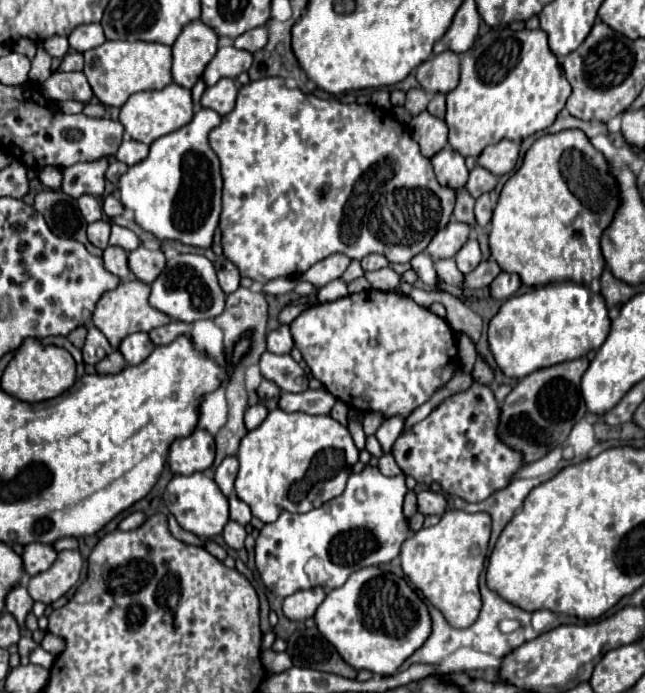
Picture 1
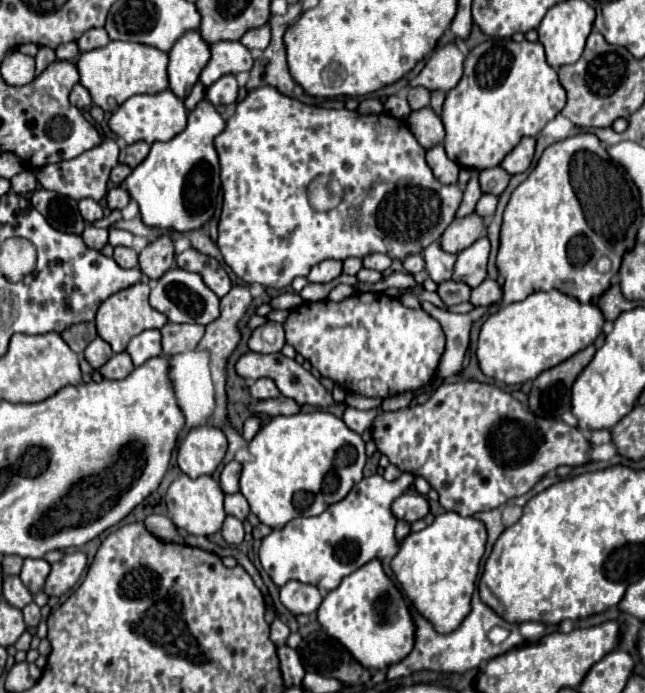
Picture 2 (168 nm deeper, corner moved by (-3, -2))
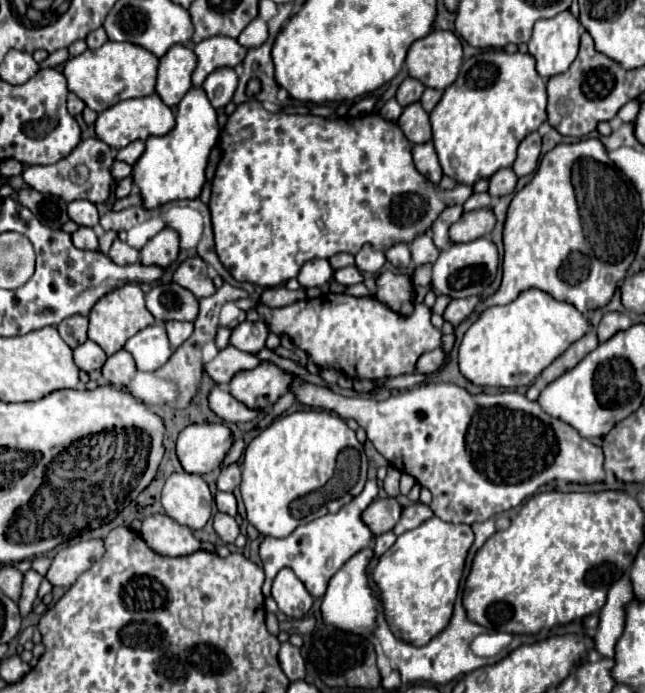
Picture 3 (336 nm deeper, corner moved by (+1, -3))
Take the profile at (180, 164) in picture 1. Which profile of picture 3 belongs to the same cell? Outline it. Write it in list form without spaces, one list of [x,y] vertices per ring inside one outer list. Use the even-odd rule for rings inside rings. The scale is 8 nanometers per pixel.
[[[202,88],[190,90],[176,112],[176,126],[166,136],[150,136],[146,140],[146,150],[132,166],[134,186],[140,190],[144,208],[158,208],[174,200],[194,200],[200,198],[202,186],[206,182],[206,166],[210,150],[218,140],[220,128],[216,110],[212,108],[206,92]]]

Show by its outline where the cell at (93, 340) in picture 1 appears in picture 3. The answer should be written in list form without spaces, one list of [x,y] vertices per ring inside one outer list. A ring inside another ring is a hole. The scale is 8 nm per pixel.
[[[86,340],[84,344],[80,344],[76,350],[74,350],[74,362],[80,370],[84,372],[90,372],[90,370],[96,370],[96,368],[102,368],[102,364],[106,362],[106,354],[104,350],[92,342],[92,340]]]

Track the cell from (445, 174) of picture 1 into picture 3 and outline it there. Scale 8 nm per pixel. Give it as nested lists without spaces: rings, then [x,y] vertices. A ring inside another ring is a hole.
[[[426,142],[426,144],[418,144],[412,148],[412,156],[414,156],[414,164],[418,168],[418,172],[428,178],[430,182],[438,184],[442,180],[442,168],[440,168],[440,162],[438,162],[438,154],[436,154],[436,148],[432,142]]]

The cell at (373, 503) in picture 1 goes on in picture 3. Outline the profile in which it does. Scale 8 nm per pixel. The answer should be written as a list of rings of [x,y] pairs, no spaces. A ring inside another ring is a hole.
[[[369,479],[364,490],[358,496],[354,496],[354,500],[350,504],[342,506],[336,514],[326,514],[326,516],[320,516],[308,524],[302,524],[286,538],[266,536],[260,544],[260,558],[262,558],[264,574],[266,574],[262,594],[268,598],[274,576],[282,568],[292,568],[292,572],[304,582],[308,592],[314,598],[322,598],[328,588],[330,578],[342,568],[342,564],[346,564],[346,560],[350,560],[350,556],[354,556],[356,552],[360,552],[362,548],[368,548],[372,544],[374,532],[368,528],[368,524],[364,524],[362,512],[376,498],[378,498],[377,480]]]

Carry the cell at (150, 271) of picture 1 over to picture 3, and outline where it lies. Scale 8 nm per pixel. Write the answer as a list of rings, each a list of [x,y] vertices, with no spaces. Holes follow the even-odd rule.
[[[164,228],[140,250],[140,262],[146,266],[168,268],[178,258],[178,252],[178,232],[174,232],[172,228]]]

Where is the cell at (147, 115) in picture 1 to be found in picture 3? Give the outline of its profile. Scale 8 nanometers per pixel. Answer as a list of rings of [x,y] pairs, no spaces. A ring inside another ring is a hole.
[[[150,94],[144,98],[122,100],[116,106],[104,110],[96,120],[96,136],[104,140],[108,146],[120,150],[134,140],[144,142],[148,136],[164,136],[166,132],[174,128],[174,124],[176,124],[176,118],[174,118],[172,108],[166,106],[158,94]]]

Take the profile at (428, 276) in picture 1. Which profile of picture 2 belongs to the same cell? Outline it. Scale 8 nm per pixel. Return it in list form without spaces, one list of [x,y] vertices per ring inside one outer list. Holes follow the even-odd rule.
[[[408,255],[406,259],[402,259],[402,265],[408,273],[418,273],[424,269],[424,263],[422,263],[422,255]]]

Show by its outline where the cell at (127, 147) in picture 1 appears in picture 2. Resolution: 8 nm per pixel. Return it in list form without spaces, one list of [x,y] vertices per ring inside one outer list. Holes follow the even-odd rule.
[[[138,141],[138,143],[134,143],[134,145],[126,145],[126,147],[120,151],[120,163],[126,163],[128,167],[134,169],[136,165],[140,165],[140,163],[146,159],[148,151],[150,151],[150,145],[144,143],[144,141]]]

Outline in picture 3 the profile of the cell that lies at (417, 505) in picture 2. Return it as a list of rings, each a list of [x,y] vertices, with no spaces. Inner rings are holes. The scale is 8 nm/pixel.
[[[380,498],[366,508],[362,514],[364,522],[372,528],[376,536],[392,530],[402,516],[402,504],[396,498]]]

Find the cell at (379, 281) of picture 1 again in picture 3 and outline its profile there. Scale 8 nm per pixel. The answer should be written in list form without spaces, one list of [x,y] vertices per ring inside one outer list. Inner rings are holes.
[[[348,266],[348,268],[342,268],[342,270],[336,270],[334,278],[344,284],[344,286],[352,286],[352,284],[358,284],[358,282],[364,282],[364,276],[360,274],[360,270],[356,266]]]

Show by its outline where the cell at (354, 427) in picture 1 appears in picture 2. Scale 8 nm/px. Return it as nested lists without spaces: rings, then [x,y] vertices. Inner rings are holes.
[[[346,407],[344,423],[346,423],[352,431],[356,431],[356,433],[364,433],[366,429],[370,429],[376,413],[379,413],[380,410],[380,407],[368,411],[360,411],[360,409],[354,409],[354,407]]]

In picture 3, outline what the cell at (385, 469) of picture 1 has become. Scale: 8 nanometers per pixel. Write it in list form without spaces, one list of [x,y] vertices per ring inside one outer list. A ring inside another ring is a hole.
[[[388,468],[388,474],[384,478],[384,490],[388,492],[388,496],[400,496],[400,490],[398,490],[398,484],[400,484],[400,476],[402,472],[396,470],[396,468]]]

